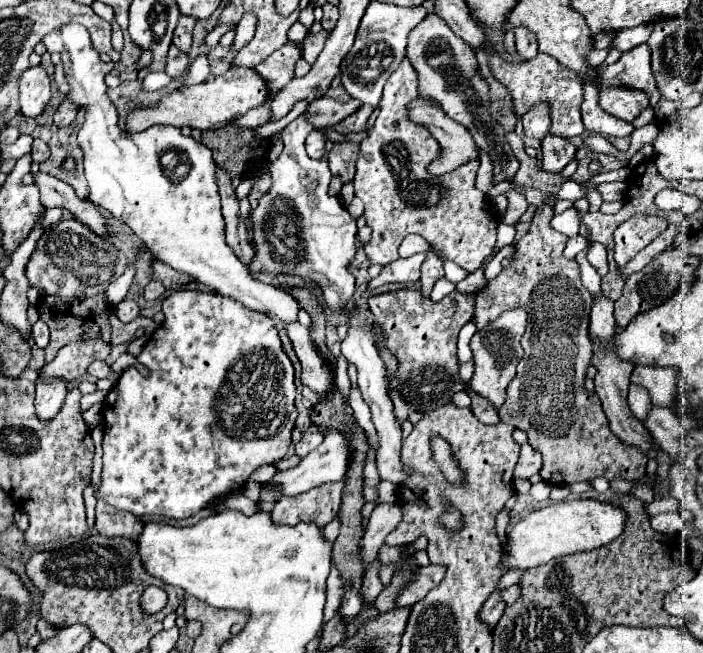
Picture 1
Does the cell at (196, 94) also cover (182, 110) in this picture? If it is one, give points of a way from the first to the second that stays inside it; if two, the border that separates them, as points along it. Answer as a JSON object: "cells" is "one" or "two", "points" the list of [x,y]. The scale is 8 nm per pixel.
{"cells":"one","points":[[190,101]]}

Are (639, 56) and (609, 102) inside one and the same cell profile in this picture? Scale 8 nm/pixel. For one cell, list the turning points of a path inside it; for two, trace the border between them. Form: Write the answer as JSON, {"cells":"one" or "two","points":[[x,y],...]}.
{"cells":"two","points":[[600,89],[606,90],[607,88],[613,86],[620,86],[627,87],[628,89],[643,91],[649,97],[649,106]]}

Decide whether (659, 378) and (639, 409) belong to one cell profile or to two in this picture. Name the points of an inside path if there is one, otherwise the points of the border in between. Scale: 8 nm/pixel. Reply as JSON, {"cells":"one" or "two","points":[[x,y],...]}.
{"cells":"two","points":[[631,384],[642,385],[642,387],[645,387],[648,390],[648,393],[650,394],[653,406]]}

